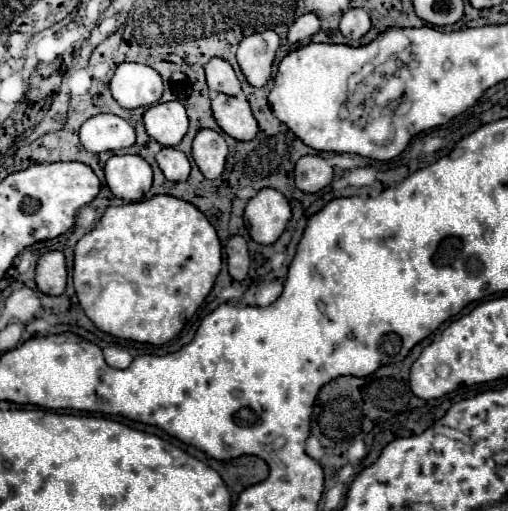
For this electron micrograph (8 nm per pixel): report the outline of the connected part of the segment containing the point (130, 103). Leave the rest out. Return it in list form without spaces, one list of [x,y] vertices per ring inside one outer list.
[[[121,63],[109,83],[113,99],[125,109],[155,105],[163,95],[163,81],[157,71],[141,63]]]

